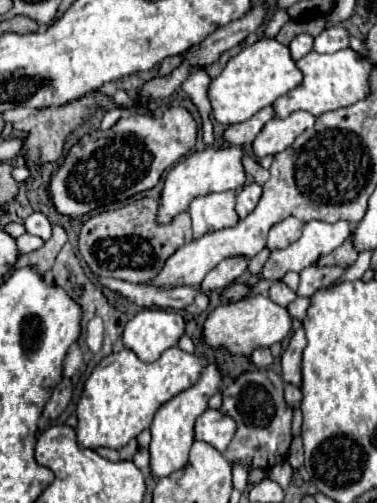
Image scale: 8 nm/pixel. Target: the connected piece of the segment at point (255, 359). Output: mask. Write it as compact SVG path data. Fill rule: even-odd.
M260 348L260 350L256 350L250 358L252 358L252 364L258 366L258 368L268 368L268 366L272 364L272 354L270 354L268 348Z

